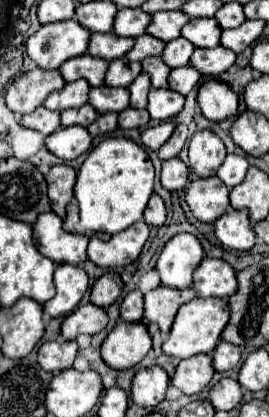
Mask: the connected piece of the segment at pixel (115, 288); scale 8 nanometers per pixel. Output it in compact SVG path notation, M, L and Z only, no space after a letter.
M104 273L92 287L90 291L90 301L98 307L108 307L112 305L120 293L122 293L122 279L116 275L116 273Z

